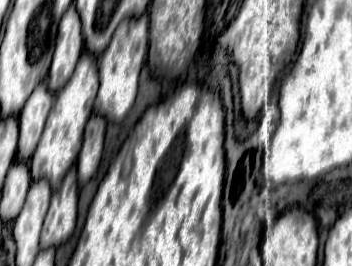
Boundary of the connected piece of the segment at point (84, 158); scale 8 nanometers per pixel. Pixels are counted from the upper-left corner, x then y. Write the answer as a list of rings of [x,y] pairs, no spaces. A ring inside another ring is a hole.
[[[97,115],[89,117],[89,123],[87,123],[85,135],[83,135],[83,147],[81,147],[81,153],[77,159],[79,185],[85,185],[97,173],[97,167],[99,167],[101,157],[103,157],[105,127],[107,127],[105,119],[101,119]]]

